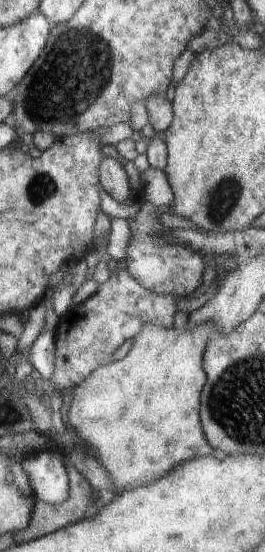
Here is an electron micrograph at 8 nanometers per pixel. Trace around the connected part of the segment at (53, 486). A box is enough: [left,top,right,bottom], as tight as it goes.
[22,452,70,509]

